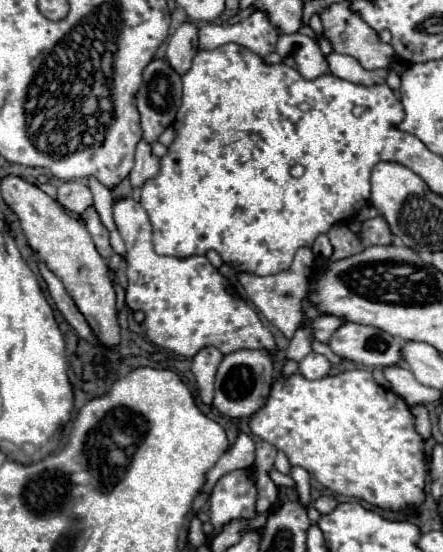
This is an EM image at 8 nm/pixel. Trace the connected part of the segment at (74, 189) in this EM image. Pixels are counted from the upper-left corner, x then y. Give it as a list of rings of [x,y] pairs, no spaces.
[[[69,180],[69,182],[63,182],[59,186],[59,194],[57,194],[57,200],[63,208],[71,210],[71,212],[77,212],[77,214],[83,214],[87,208],[93,206],[93,194],[91,190],[77,182],[77,180]]]

